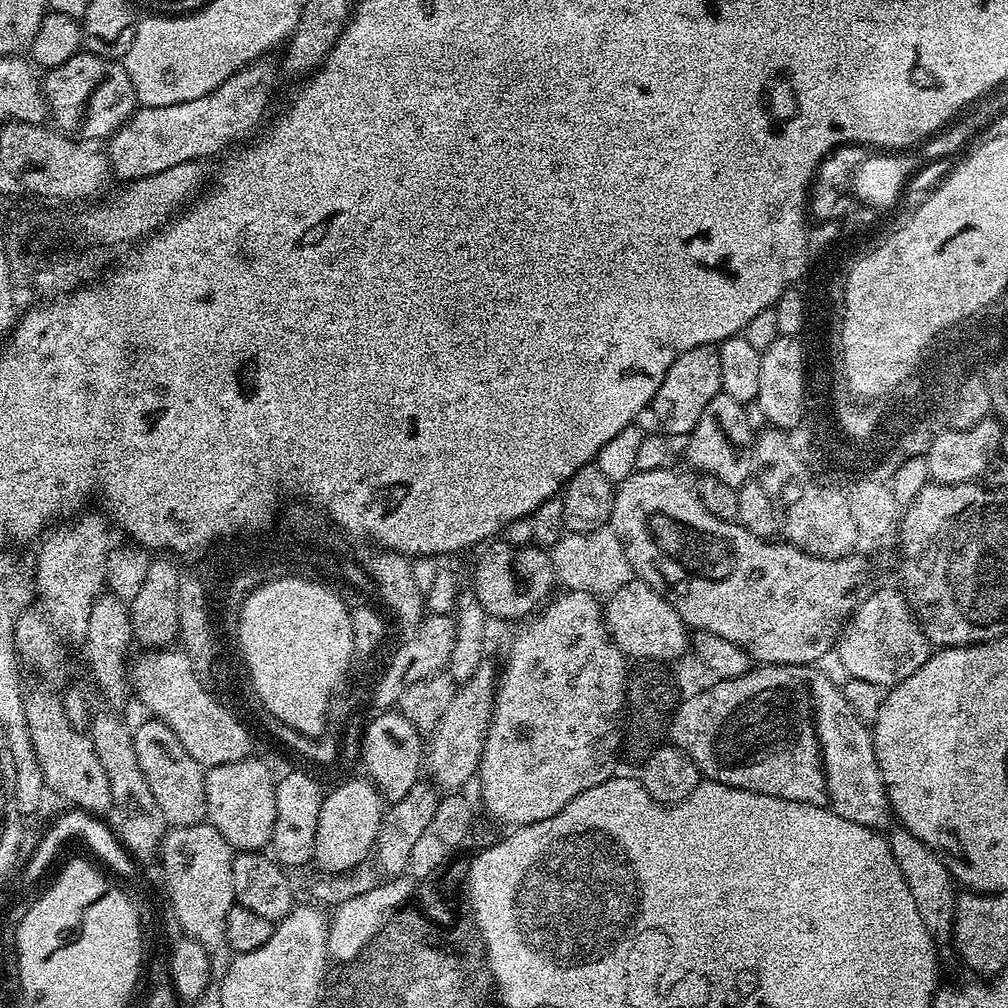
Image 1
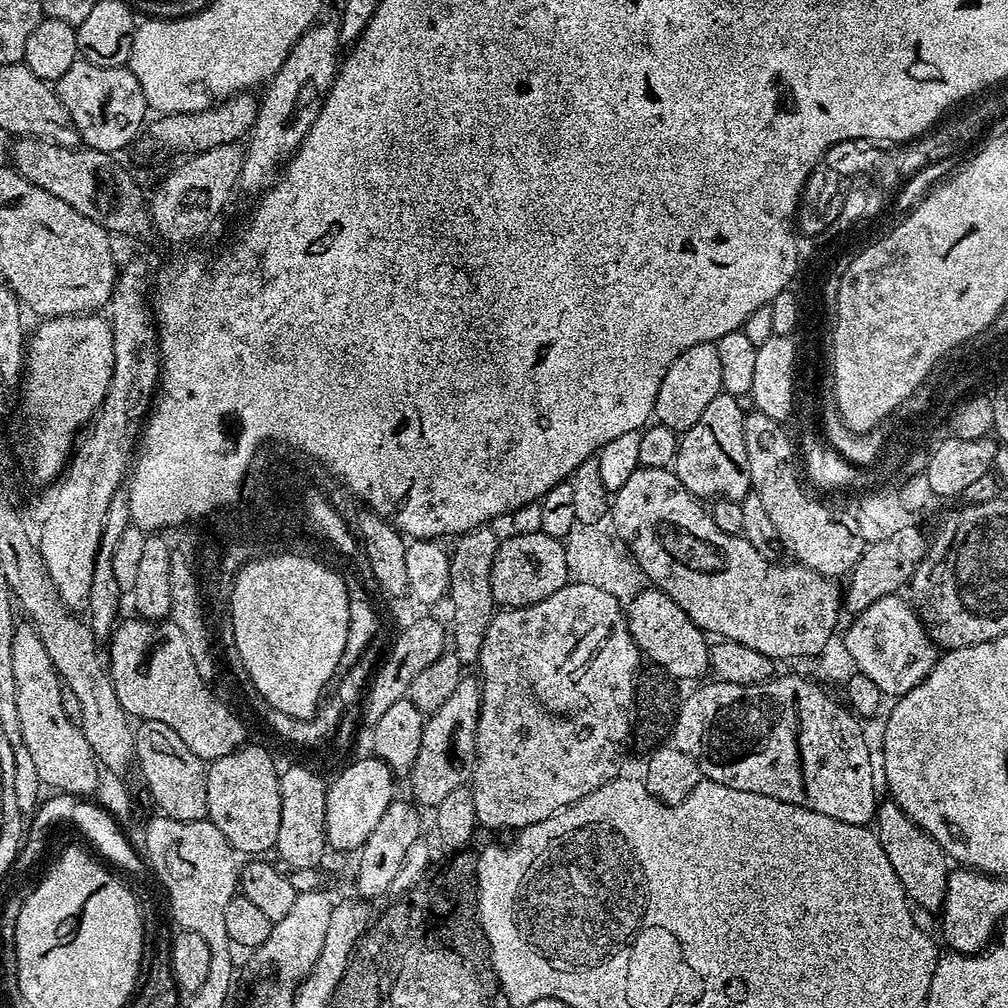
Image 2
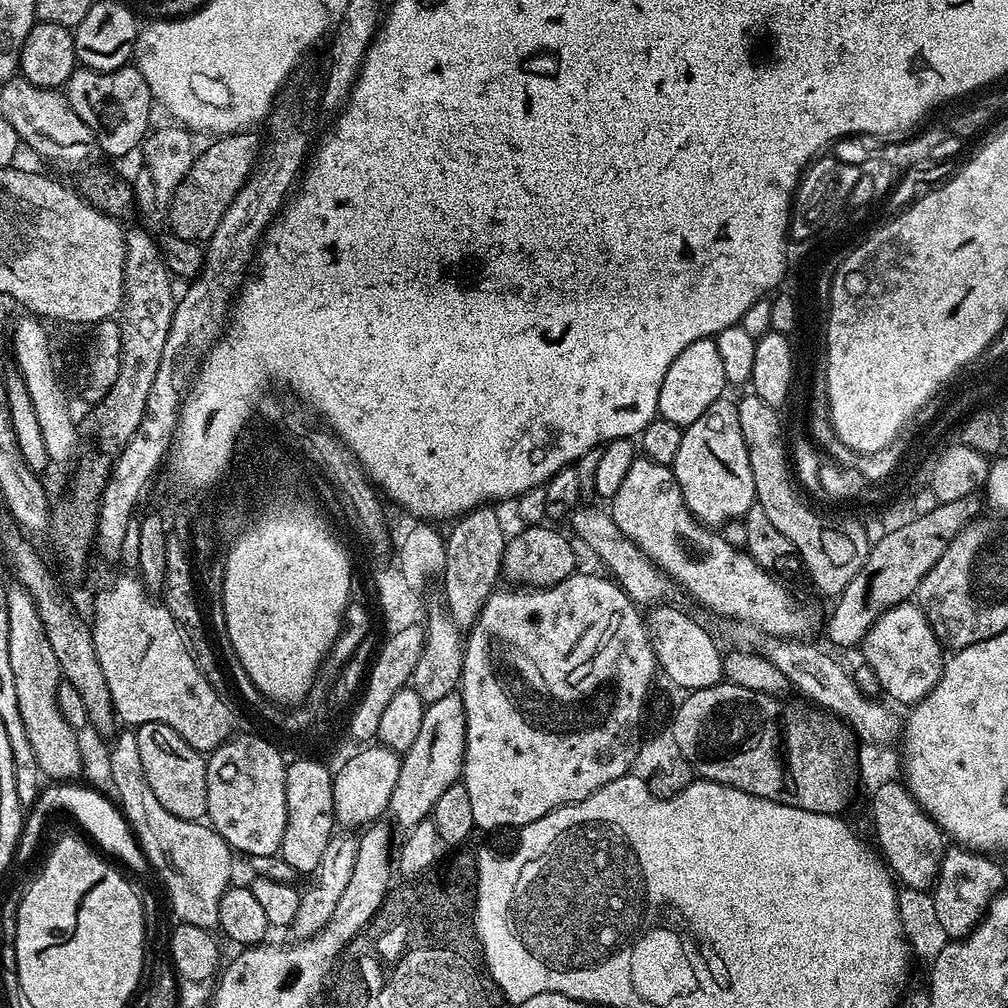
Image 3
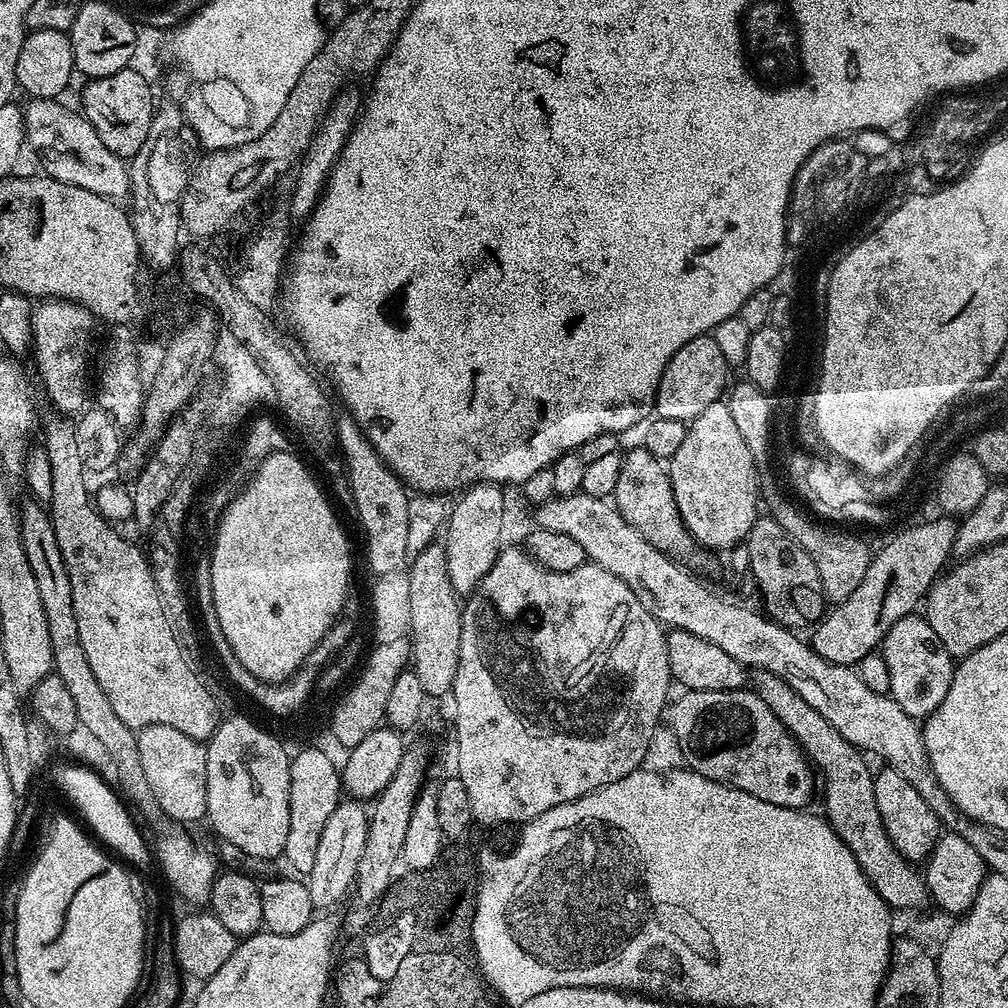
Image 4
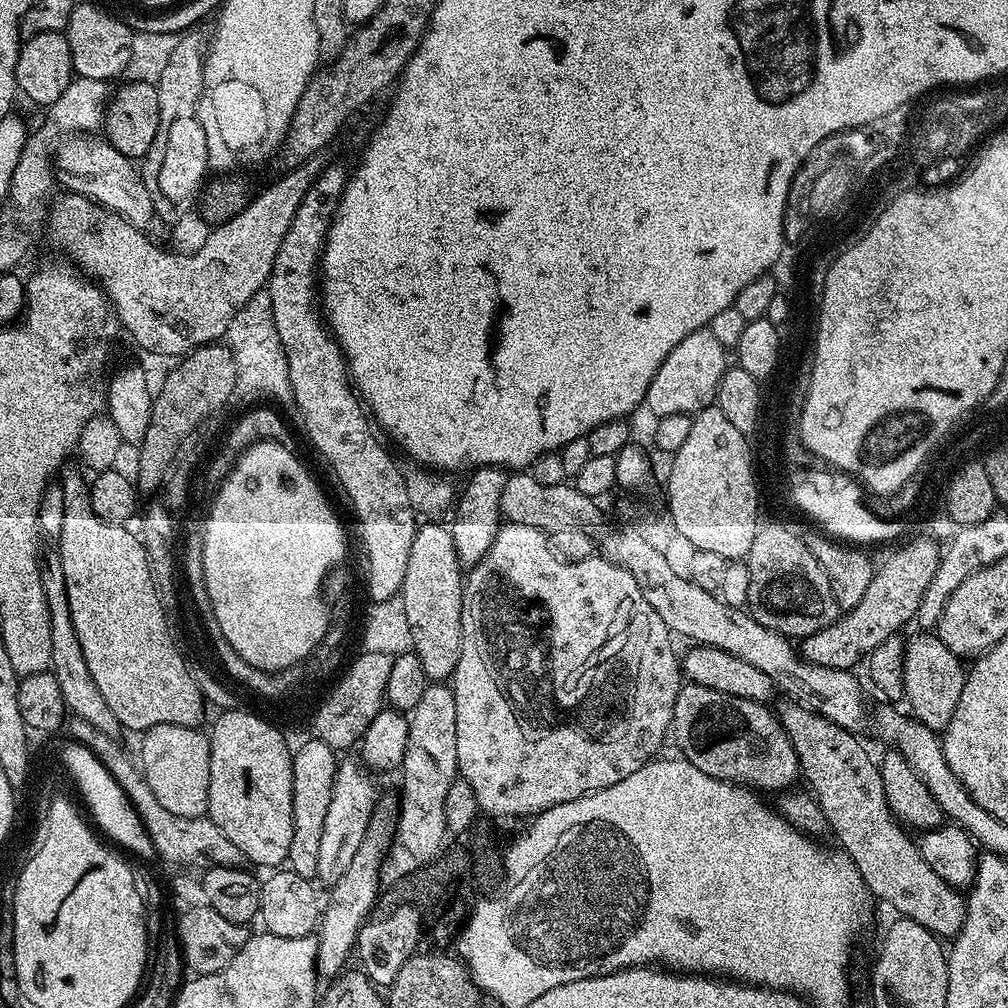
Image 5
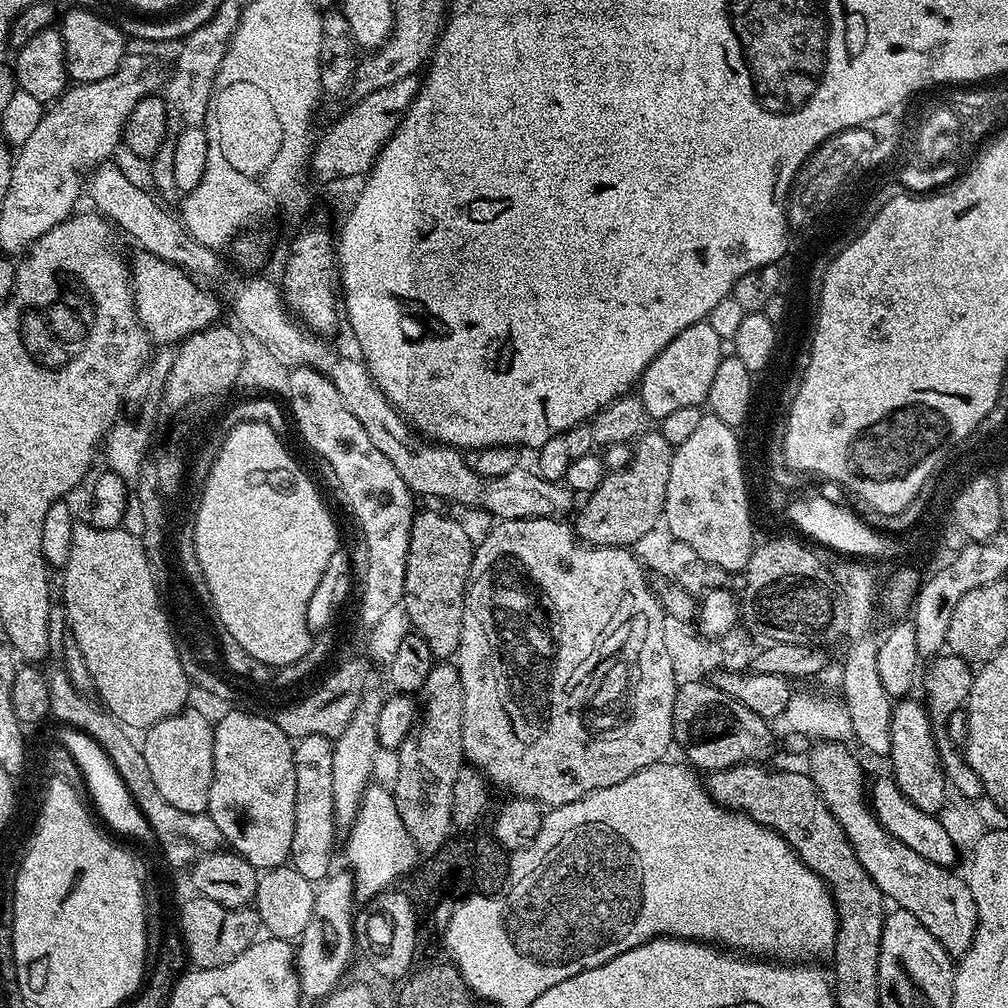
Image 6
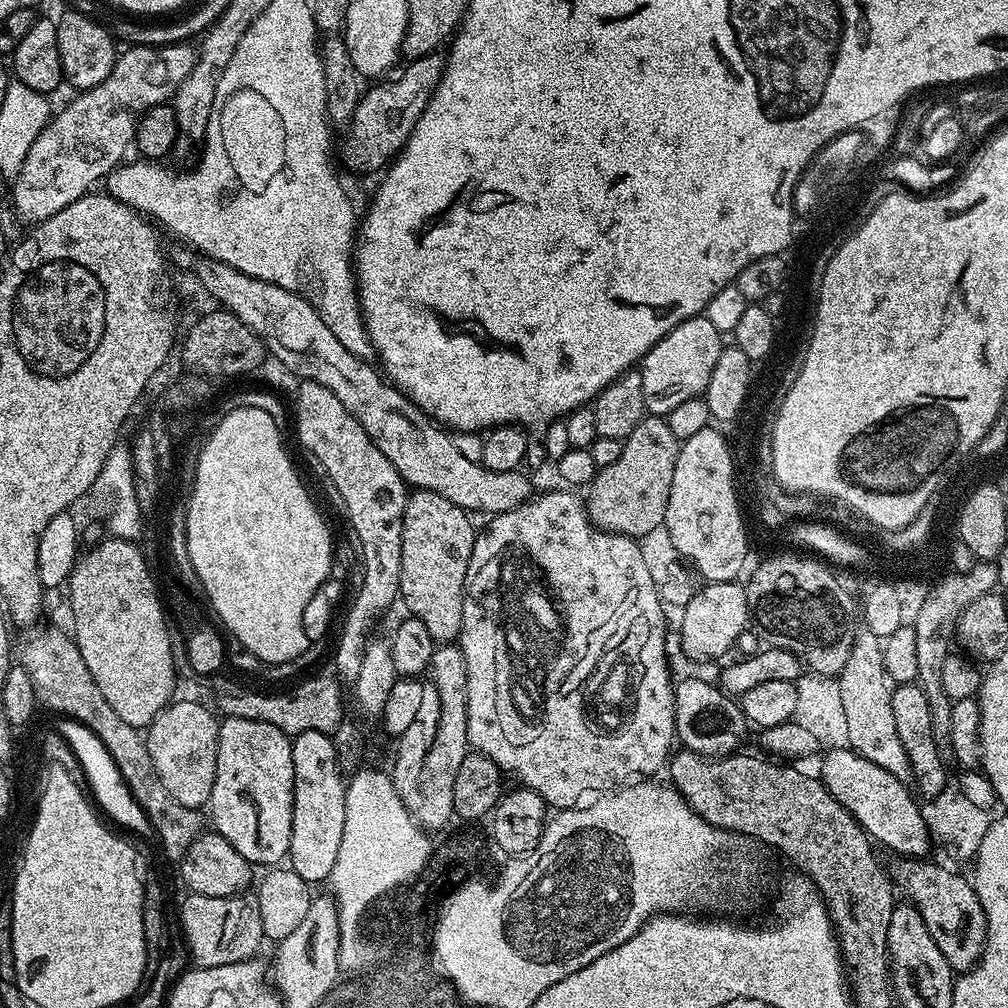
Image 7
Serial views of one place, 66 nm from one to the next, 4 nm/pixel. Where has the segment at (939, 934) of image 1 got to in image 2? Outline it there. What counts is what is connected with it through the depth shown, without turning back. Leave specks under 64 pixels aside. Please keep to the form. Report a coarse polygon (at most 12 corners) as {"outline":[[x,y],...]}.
{"outline":[[891,798],[874,831],[917,909],[939,913],[948,855]]}

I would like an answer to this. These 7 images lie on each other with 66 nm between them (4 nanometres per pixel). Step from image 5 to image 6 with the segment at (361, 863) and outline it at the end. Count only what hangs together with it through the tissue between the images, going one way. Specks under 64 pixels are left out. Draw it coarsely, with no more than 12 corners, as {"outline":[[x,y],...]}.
{"outline":[[347,871],[316,888],[294,948],[310,993],[341,983],[354,949]]}

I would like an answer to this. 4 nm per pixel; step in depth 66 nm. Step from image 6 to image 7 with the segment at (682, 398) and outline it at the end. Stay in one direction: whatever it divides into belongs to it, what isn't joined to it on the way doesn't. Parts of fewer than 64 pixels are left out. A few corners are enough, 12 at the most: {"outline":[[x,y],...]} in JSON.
{"outline":[[683,320],[638,365],[653,416],[703,397],[722,333]]}

